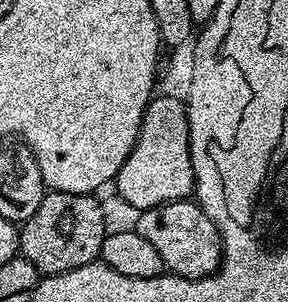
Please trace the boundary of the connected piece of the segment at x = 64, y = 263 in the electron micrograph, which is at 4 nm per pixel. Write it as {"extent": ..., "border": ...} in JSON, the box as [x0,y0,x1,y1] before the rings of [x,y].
{"extent":[19,192,109,275],"border":[[[69,192],[44,193],[33,216],[22,223],[19,231],[19,254],[39,270],[40,275],[60,274],[96,261],[103,237],[109,232],[107,218],[98,197]]]}

